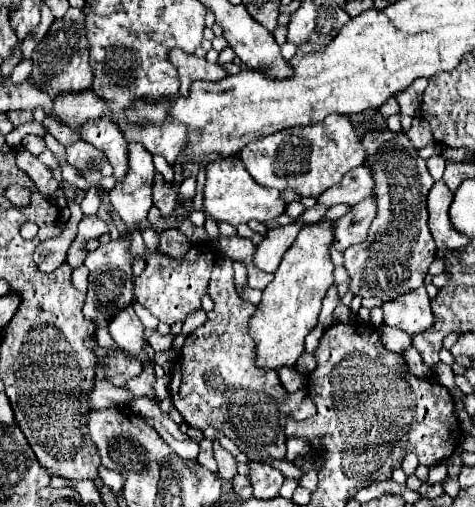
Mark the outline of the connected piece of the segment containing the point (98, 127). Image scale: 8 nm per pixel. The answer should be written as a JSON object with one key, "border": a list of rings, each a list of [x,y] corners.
{"border":[[[103,119],[103,121],[91,121],[91,125],[83,125],[83,135],[85,141],[89,141],[91,145],[95,145],[97,149],[101,149],[109,163],[115,169],[115,179],[121,181],[127,171],[129,171],[129,155],[127,155],[127,141],[121,133],[121,129]]]}

